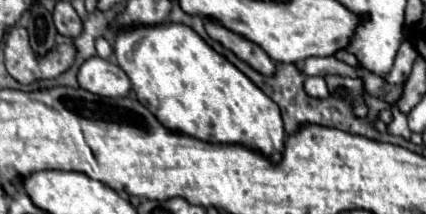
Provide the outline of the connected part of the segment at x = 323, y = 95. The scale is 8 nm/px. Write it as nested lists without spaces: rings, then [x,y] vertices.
[[[307,77],[305,79],[305,93],[309,97],[315,97],[315,99],[327,99],[329,89],[327,89],[325,79],[323,77]]]

